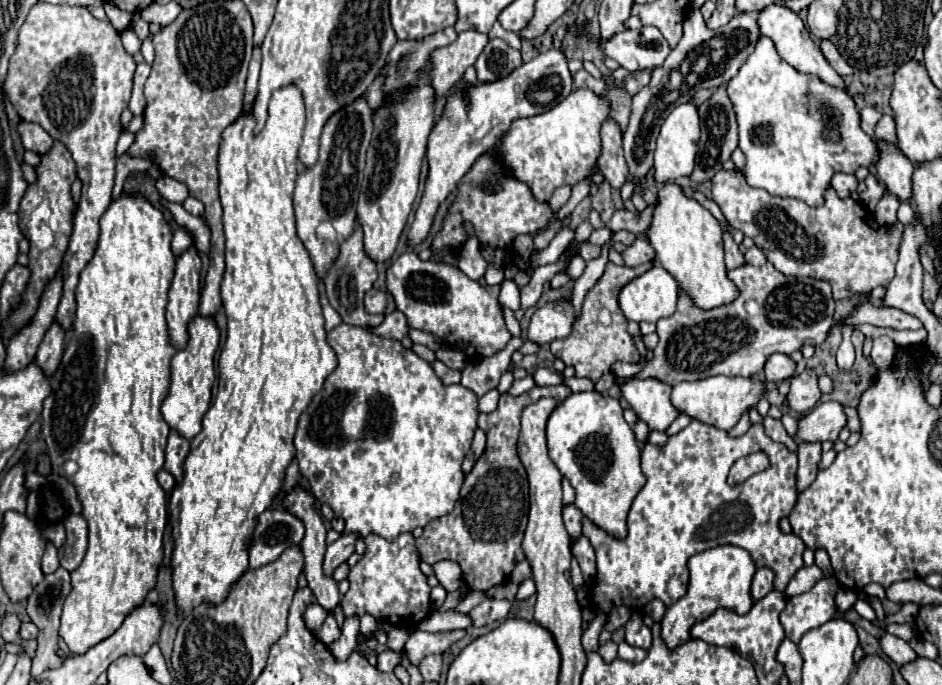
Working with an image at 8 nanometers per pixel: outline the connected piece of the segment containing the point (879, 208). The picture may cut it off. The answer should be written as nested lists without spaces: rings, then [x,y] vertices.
[[[885,192],[883,198],[879,200],[879,204],[875,206],[875,220],[879,220],[879,224],[893,224],[897,220],[897,208],[899,208],[899,200]]]

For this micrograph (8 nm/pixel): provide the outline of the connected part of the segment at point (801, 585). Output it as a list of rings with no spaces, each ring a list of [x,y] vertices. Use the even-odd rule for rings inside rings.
[[[811,564],[811,566],[803,566],[795,572],[795,576],[789,580],[787,588],[785,588],[785,596],[797,596],[797,594],[803,594],[807,590],[811,590],[819,580],[823,578],[823,572],[819,566]]]

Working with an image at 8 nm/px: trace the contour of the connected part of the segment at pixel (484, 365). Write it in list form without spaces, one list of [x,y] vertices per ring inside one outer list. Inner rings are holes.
[[[513,338],[507,348],[491,358],[479,358],[475,362],[469,362],[463,370],[463,376],[461,376],[461,384],[465,388],[471,388],[479,398],[497,388],[499,384],[499,378],[507,372],[509,364],[511,364],[511,354],[513,350],[517,350],[519,346],[523,344],[522,338]]]

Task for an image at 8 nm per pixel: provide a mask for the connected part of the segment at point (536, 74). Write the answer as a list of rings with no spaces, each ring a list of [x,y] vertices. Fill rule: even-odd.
[[[549,50],[545,54],[539,54],[531,62],[521,64],[511,76],[503,80],[491,84],[477,84],[475,92],[471,92],[471,104],[463,104],[459,96],[451,94],[441,120],[433,126],[433,132],[429,136],[429,178],[415,222],[409,230],[409,242],[419,244],[427,238],[439,204],[455,190],[455,184],[469,172],[471,164],[483,152],[491,150],[503,138],[503,134],[509,132],[513,120],[537,116],[551,110],[563,98],[567,98],[571,90],[573,76],[567,68],[567,56],[559,50]]]

